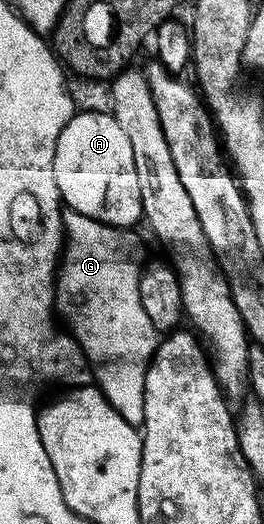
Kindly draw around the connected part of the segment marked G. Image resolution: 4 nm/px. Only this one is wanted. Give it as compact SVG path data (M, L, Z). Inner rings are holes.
M70 208L63 210L63 233L65 235L65 245L61 255L61 261L57 267L57 277L55 279L55 305L54 313L68 326L70 337L79 343L79 347L83 349L87 356L87 361L93 371L94 381L97 383L98 389L103 391L104 396L109 400L109 404L113 404L113 408L126 420L129 425L139 428L142 427L145 420L145 376L147 375L147 365L151 363L151 357L155 354L157 345L156 330L149 322L144 308L141 306L140 293L138 292L138 282L141 271L141 261L139 262L139 238L130 229L122 226L111 226L108 222L99 222L95 218L82 215Z

